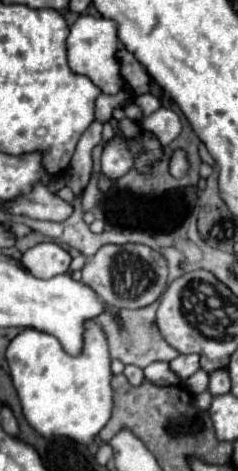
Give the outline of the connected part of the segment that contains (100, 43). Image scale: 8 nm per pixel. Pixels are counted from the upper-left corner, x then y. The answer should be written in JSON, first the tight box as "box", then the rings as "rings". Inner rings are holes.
{"box":[68,16,124,94],"rings":[[[80,16],[68,36],[68,64],[74,74],[88,76],[104,94],[118,94],[124,90],[124,78],[120,72],[118,52],[118,24],[108,18]]]}

